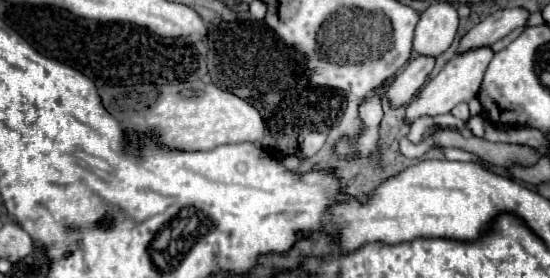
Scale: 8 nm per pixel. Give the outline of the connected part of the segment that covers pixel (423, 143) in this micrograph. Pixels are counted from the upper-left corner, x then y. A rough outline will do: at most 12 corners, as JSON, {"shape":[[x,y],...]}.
{"shape":[[408,138],[400,140],[400,150],[408,158],[424,156],[432,138],[412,144]]}

